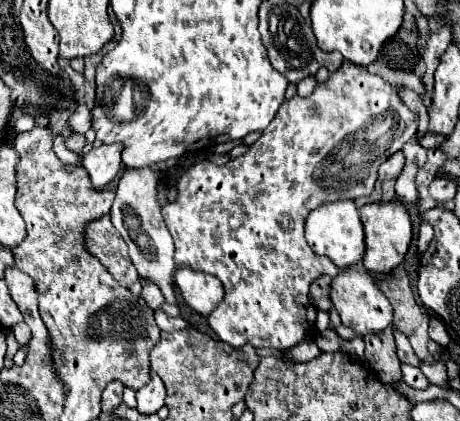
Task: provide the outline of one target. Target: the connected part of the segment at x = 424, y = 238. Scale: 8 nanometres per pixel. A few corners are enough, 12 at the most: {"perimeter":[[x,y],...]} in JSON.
{"perimeter":[[421,223],[417,240],[420,253],[424,253],[433,237],[431,225]]}

